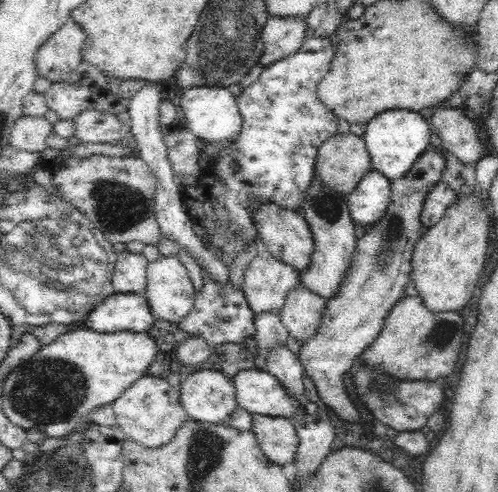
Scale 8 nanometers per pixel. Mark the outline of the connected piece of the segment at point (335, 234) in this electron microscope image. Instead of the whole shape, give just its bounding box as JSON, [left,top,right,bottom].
[298,177,357,302]

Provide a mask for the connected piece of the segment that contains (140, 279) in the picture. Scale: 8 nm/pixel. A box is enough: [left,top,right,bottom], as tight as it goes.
[110,250,147,294]

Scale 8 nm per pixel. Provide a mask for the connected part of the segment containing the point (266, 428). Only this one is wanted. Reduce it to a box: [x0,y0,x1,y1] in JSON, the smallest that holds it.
[252,414,299,467]

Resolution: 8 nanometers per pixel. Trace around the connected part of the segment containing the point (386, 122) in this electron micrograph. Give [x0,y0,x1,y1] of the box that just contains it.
[362,109,430,180]

